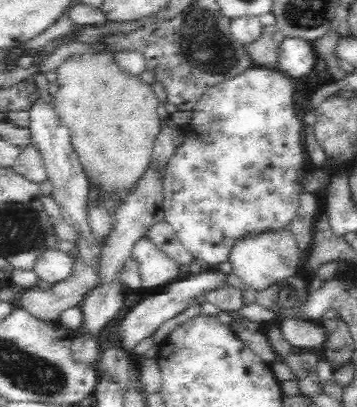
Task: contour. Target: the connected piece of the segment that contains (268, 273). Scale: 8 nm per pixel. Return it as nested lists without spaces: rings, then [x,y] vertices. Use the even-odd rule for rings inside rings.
[[[290,226],[284,227],[280,230],[267,230],[260,234],[247,235],[240,238],[235,242],[235,245],[231,248],[231,253],[228,262],[231,263],[232,273],[238,276],[246,286],[254,290],[263,290],[279,280],[285,280],[289,276],[293,276],[300,268],[300,249],[298,248],[295,237],[291,233]]]

